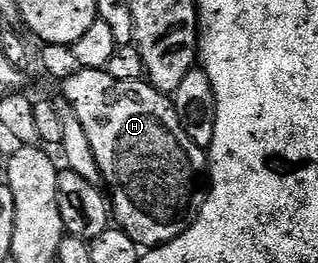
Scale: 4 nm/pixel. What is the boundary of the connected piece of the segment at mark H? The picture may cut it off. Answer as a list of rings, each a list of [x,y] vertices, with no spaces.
[[[79,69],[77,75],[61,82],[60,89],[62,89],[61,96],[70,104],[72,111],[76,111],[76,119],[80,119],[80,127],[84,127],[84,135],[88,137],[88,143],[92,145],[92,155],[96,157],[96,163],[102,176],[102,185],[108,194],[112,217],[117,228],[124,230],[140,247],[163,245],[179,237],[190,226],[191,221],[197,218],[198,210],[202,208],[204,182],[208,177],[208,161],[203,150],[198,149],[196,143],[192,143],[192,139],[188,139],[188,135],[184,135],[184,127],[180,127],[180,119],[174,110],[173,100],[167,94],[154,88],[145,79],[141,81],[121,81],[120,79],[112,79],[112,75],[108,75],[100,69]]]

